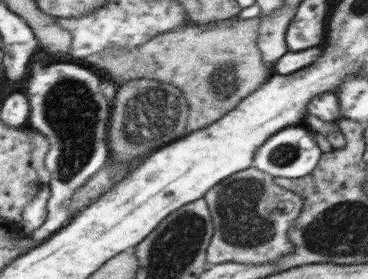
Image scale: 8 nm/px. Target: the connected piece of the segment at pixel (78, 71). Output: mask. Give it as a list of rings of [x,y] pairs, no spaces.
[[[53,64],[47,68],[35,68],[27,82],[24,93],[30,104],[28,126],[48,140],[50,150],[44,158],[51,176],[48,183],[52,192],[48,202],[48,217],[43,225],[29,234],[38,242],[48,239],[69,222],[70,213],[67,210],[70,196],[107,162],[109,102],[99,92],[99,86],[101,78],[79,64]]]

